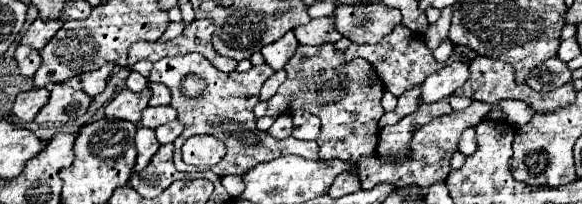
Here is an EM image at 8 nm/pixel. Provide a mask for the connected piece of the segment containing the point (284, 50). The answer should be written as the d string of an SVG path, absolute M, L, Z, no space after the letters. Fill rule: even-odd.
M288 31L282 39L266 45L260 53L264 55L266 65L270 65L274 71L280 71L280 69L284 69L288 59L294 55L296 47L298 47L298 41L294 37L294 31Z

